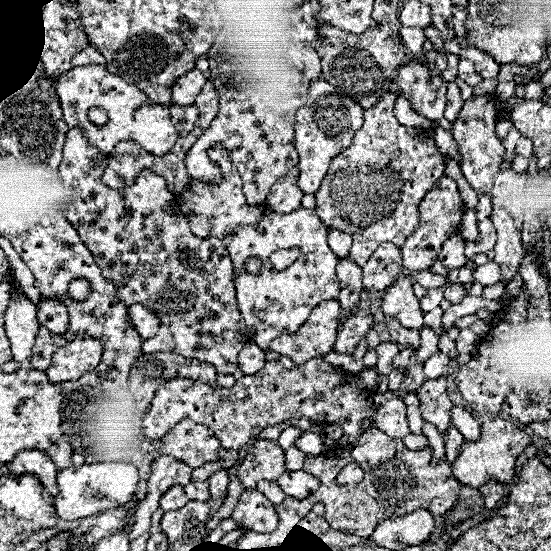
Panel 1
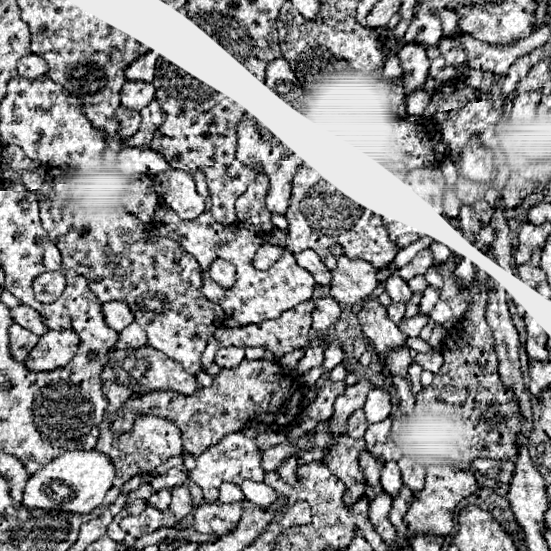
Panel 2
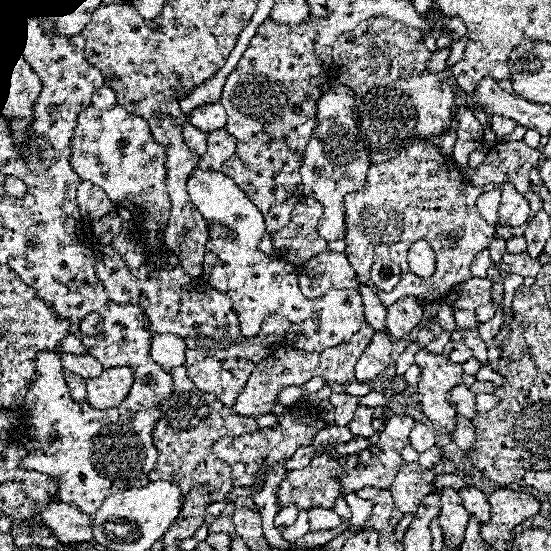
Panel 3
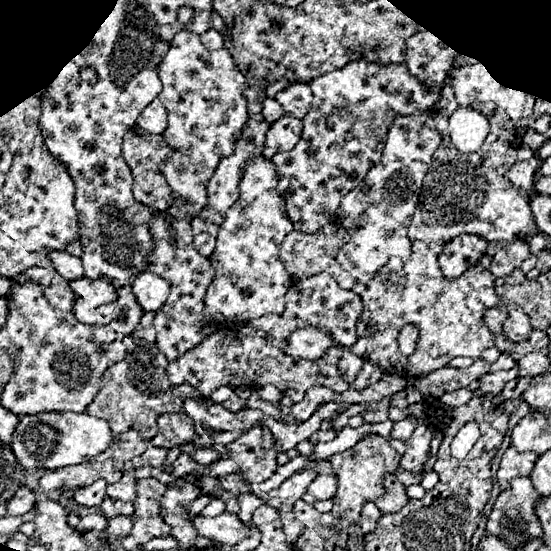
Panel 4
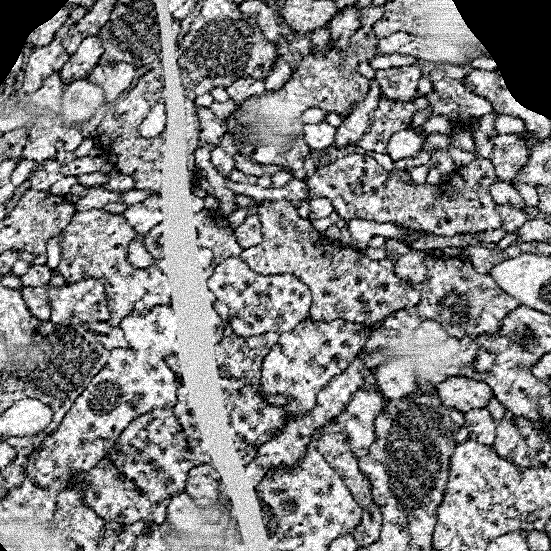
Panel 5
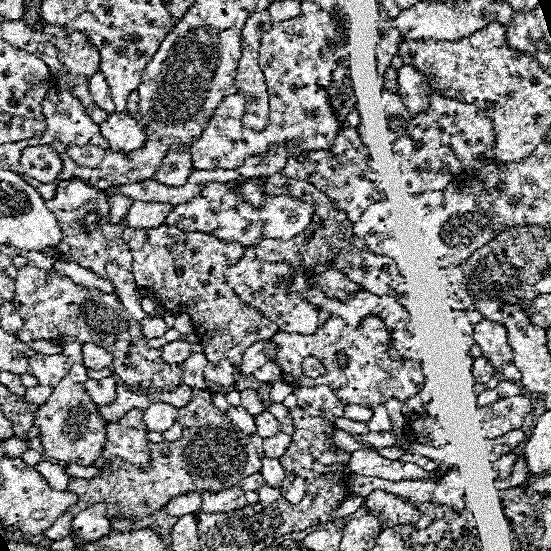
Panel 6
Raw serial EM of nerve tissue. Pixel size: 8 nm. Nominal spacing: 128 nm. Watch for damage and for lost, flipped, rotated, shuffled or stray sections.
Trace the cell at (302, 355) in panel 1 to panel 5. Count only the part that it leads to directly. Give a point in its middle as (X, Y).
(345, 283)

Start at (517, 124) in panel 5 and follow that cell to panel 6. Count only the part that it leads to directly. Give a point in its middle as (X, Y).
(22, 414)

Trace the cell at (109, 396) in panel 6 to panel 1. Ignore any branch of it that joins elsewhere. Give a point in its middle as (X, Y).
(297, 484)

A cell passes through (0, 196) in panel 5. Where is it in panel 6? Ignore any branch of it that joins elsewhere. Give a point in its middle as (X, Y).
(449, 491)

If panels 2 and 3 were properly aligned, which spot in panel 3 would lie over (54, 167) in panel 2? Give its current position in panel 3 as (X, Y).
(127, 199)

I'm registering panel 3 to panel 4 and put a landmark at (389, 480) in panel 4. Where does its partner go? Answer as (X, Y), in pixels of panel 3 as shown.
(473, 398)

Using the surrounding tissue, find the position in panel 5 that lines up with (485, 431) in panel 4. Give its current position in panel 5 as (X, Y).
(124, 130)

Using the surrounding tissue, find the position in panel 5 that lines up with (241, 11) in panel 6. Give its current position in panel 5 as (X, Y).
(381, 545)

